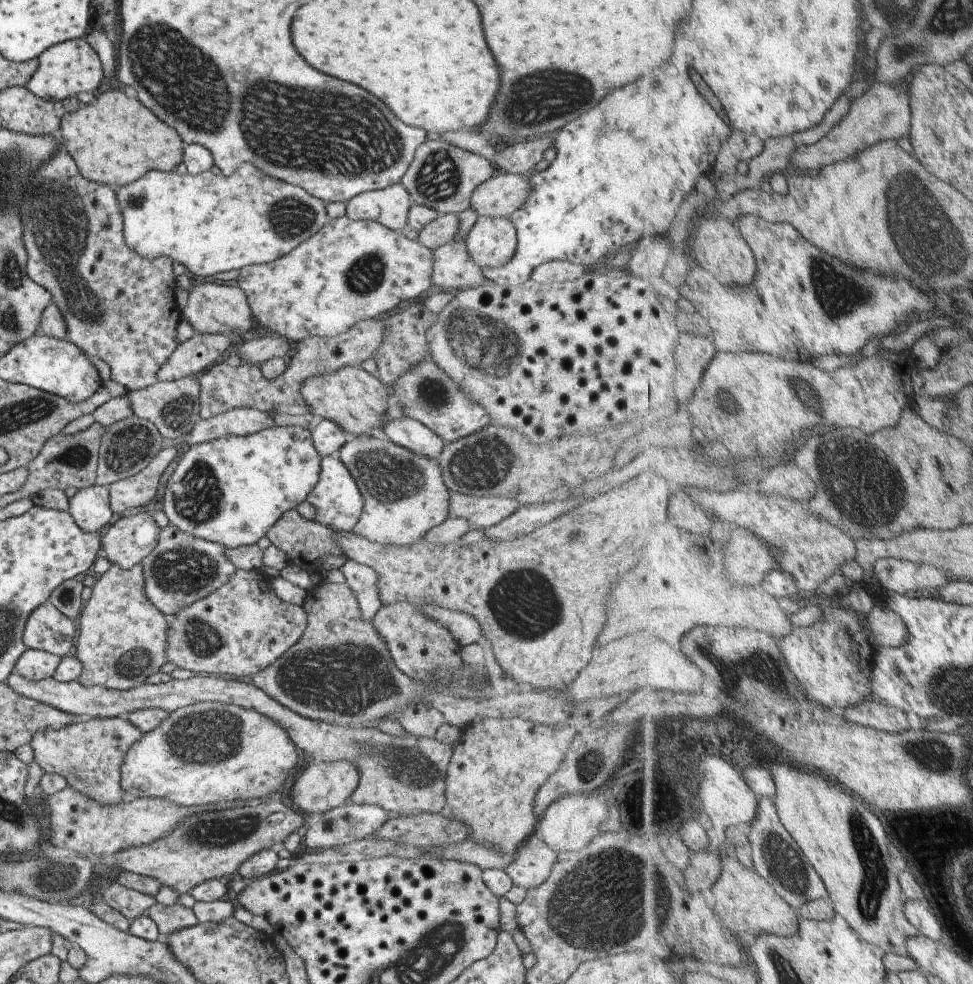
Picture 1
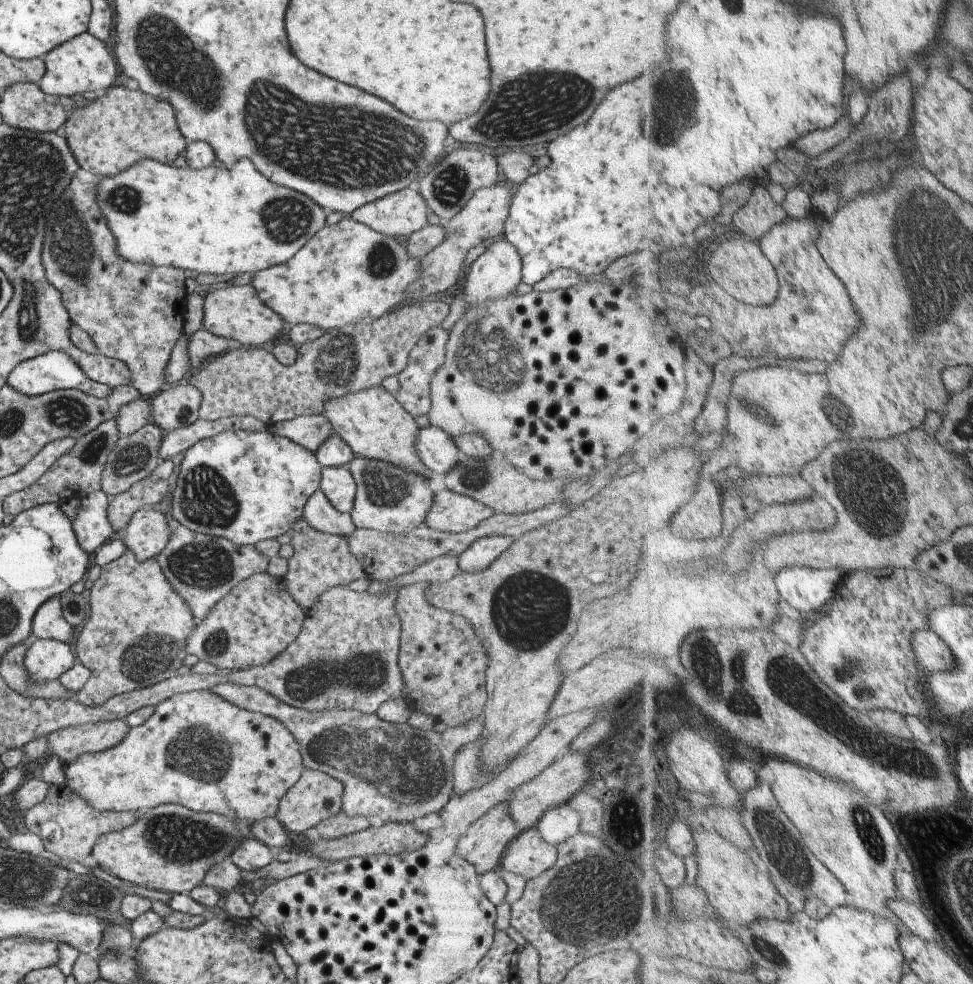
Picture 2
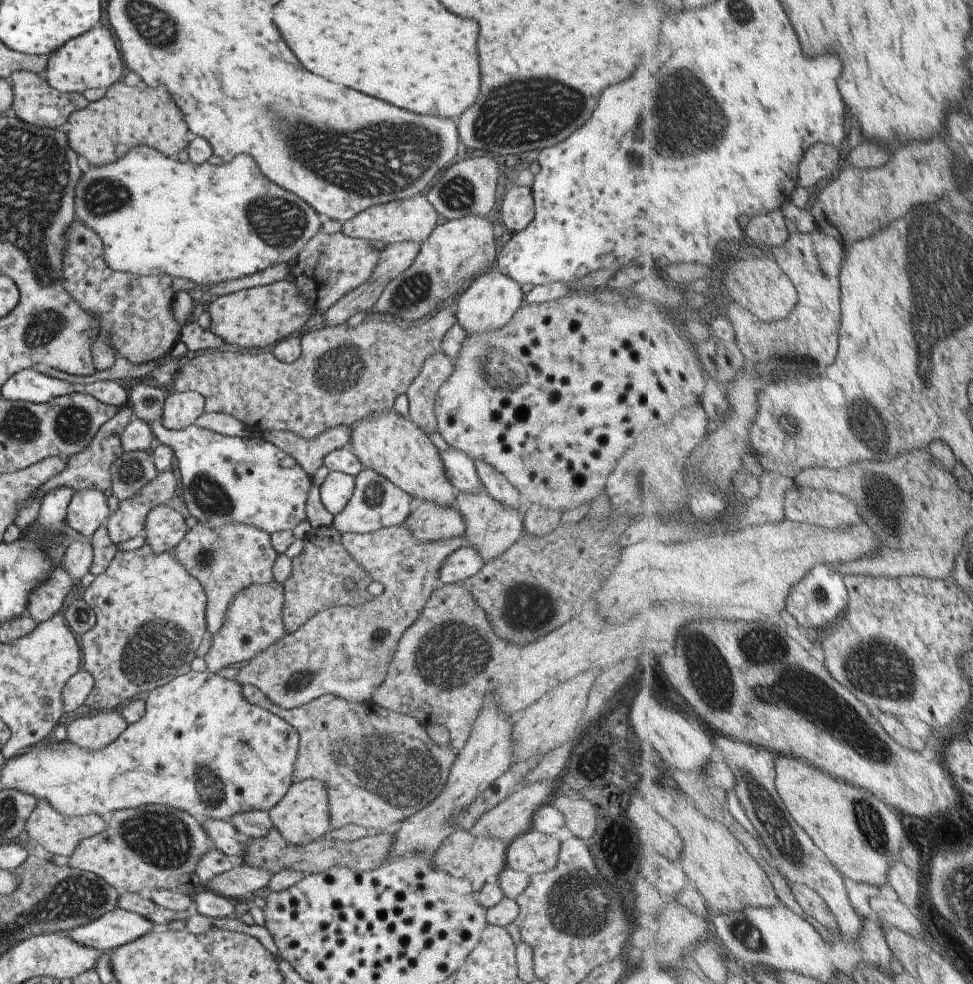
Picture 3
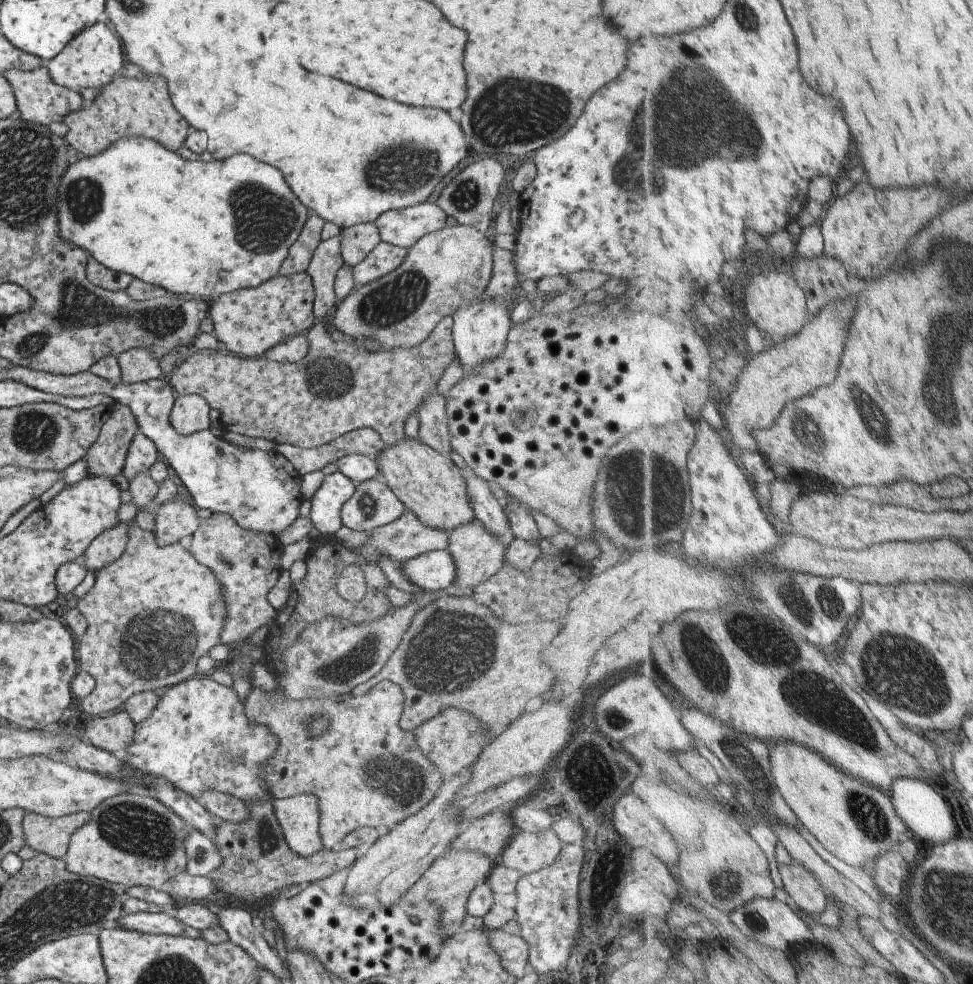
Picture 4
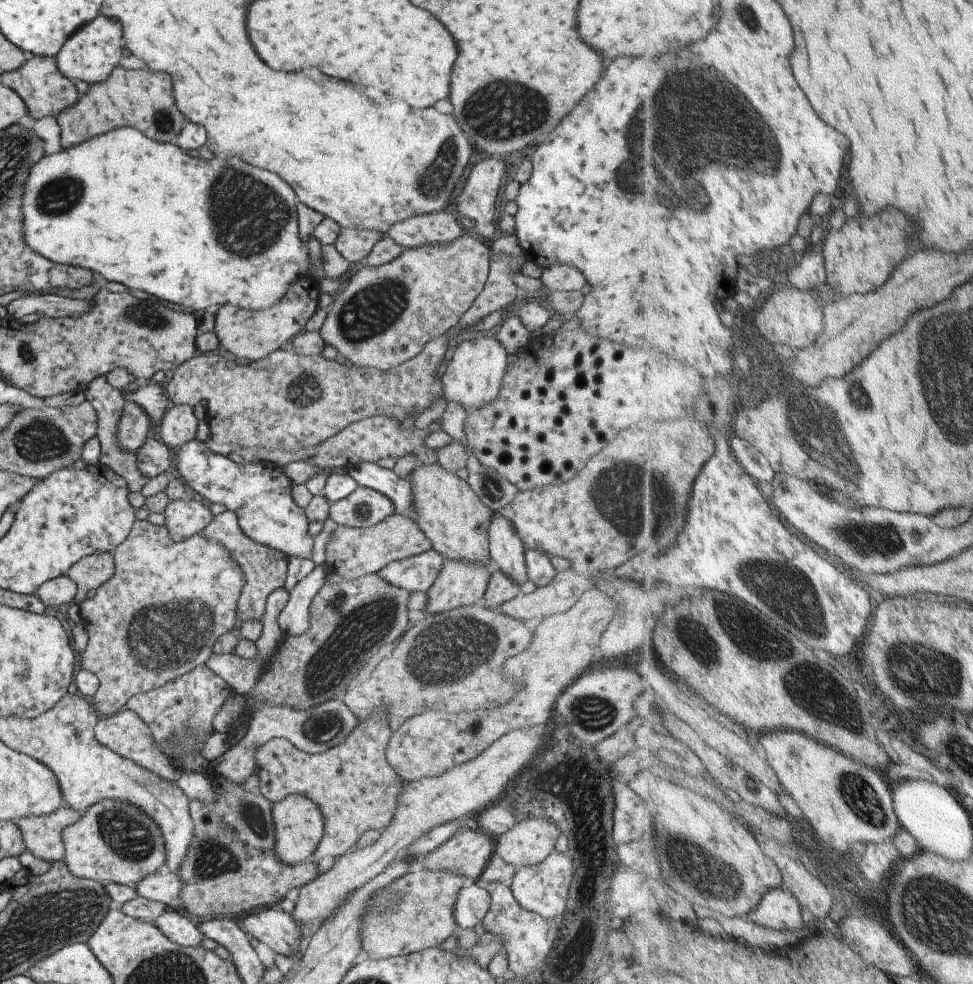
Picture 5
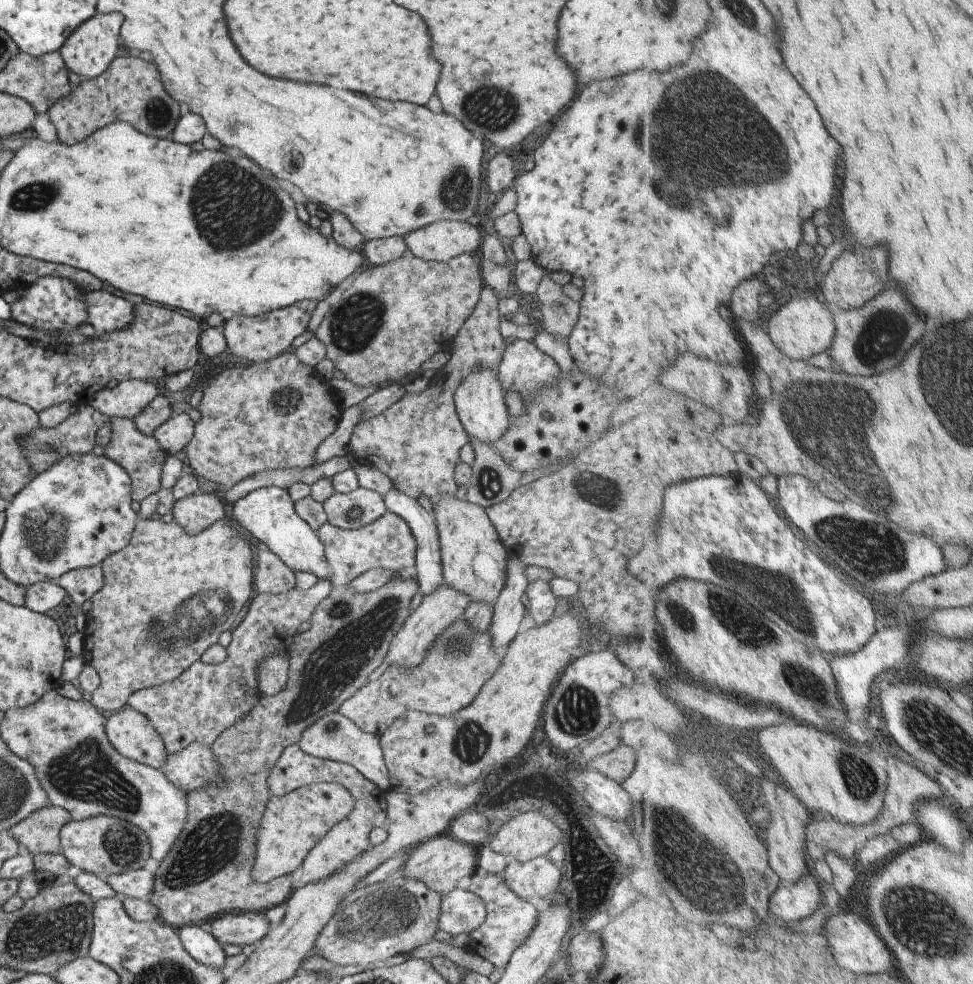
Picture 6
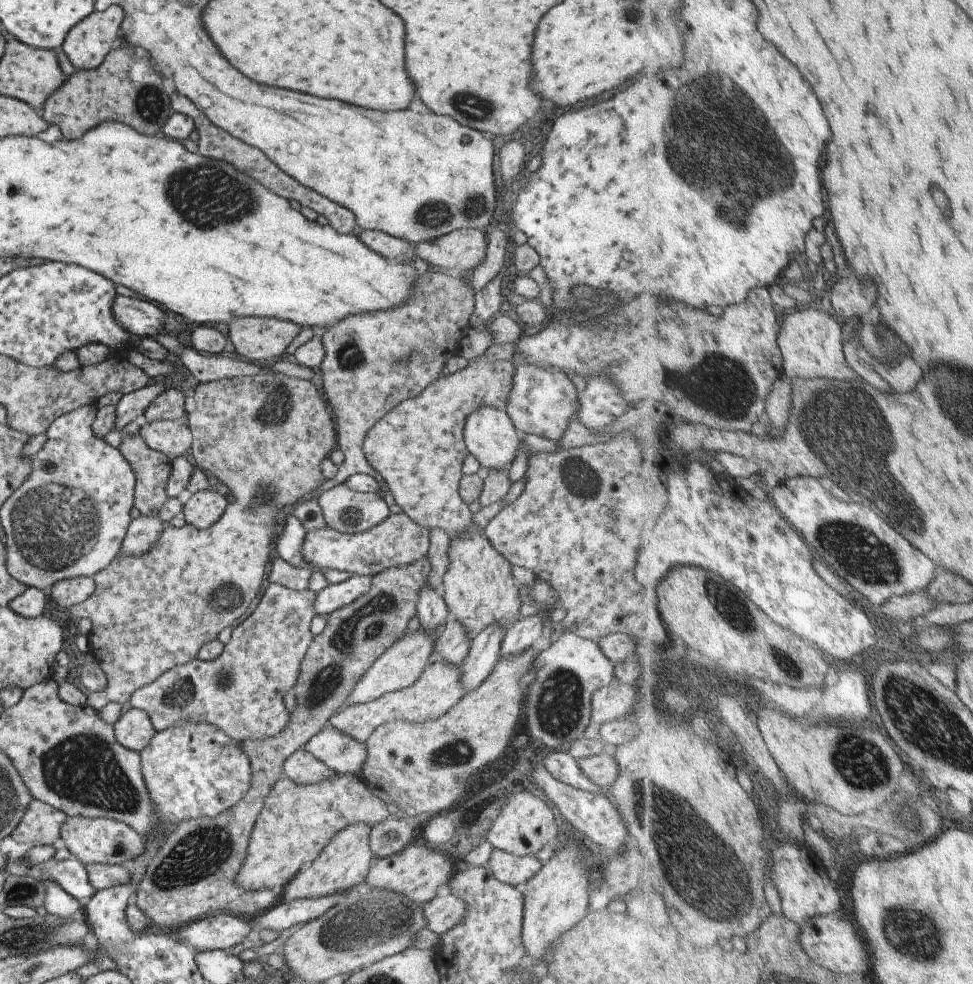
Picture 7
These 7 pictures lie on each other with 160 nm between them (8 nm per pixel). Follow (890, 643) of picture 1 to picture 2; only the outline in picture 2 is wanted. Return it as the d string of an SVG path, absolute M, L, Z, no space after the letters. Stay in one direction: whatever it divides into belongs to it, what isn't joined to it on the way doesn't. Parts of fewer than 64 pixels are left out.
M918 631L914 637L914 651L927 671L942 673L956 664L951 647L933 631Z

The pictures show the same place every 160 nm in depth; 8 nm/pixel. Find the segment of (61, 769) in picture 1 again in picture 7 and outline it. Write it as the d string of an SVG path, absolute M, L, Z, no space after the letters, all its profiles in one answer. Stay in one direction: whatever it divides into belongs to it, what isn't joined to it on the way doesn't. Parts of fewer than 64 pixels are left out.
M126 707L120 717L112 724L114 739L123 748L138 753L154 735L149 717L139 709Z

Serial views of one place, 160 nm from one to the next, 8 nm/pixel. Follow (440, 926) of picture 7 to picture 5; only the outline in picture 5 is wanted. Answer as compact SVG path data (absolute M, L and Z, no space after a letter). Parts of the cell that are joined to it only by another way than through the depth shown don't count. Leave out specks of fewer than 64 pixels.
M478 882L465 884L457 891L452 917L457 928L473 928L479 925L490 905L489 893Z

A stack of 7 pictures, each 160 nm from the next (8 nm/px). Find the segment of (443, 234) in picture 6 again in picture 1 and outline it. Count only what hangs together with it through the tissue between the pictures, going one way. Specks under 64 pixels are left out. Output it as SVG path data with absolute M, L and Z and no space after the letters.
M399 182L350 198L344 204L345 216L352 221L375 221L391 230L404 232L412 203L409 193Z

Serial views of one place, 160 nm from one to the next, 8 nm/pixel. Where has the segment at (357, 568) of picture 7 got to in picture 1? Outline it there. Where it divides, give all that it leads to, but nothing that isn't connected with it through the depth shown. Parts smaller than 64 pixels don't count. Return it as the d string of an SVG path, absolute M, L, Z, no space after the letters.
M454 492L448 500L448 518L463 519L469 530L484 530L509 516L517 506L512 497L476 497Z

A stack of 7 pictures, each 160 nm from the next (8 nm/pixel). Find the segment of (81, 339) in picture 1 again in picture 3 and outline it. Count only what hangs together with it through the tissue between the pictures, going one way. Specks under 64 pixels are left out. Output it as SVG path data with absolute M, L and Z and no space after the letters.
M75 218L64 233L66 246L62 255L63 286L84 310L96 316L98 320L99 338L104 340L107 334L115 352L124 356L131 364L151 364L151 360L159 360L160 356L170 352L173 344L180 336L180 326L172 319L170 300L174 295L171 289L171 277L167 275L134 275L110 269L102 259L102 242L91 229L79 223Z

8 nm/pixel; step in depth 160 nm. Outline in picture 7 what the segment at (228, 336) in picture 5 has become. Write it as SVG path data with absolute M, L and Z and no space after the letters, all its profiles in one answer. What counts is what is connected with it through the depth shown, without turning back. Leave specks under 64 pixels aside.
M235 318L229 324L229 342L234 352L251 362L279 356L297 334L295 324L271 318Z

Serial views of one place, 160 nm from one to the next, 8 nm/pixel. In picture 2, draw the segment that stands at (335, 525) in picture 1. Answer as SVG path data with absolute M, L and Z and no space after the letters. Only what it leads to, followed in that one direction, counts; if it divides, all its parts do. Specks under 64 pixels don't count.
M346 466L320 467L318 488L337 512L348 513L351 510L355 487L353 477Z

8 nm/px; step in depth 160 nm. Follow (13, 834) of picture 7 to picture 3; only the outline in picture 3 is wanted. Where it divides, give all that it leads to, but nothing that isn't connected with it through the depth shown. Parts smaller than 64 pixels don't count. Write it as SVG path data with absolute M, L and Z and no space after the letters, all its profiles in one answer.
M38 800L34 809L25 819L25 834L30 838L30 845L39 844L43 850L55 856L69 856L75 848L75 845L81 840L94 834L100 833L106 824L99 815L88 814L76 817L66 817L61 813L55 812L55 809L47 804L46 800Z

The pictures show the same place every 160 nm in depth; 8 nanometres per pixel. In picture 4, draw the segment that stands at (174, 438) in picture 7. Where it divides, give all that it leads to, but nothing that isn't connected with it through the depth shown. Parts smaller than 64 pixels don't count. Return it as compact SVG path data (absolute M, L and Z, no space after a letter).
M197 395L176 396L171 401L171 407L169 411L168 421L171 428L180 435L190 435L195 431L200 431L209 428L209 414L210 406L206 404L206 400L203 397Z

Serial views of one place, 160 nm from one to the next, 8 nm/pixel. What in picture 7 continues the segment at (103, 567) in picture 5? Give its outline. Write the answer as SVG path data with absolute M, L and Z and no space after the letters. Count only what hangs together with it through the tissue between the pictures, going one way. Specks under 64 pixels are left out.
M75 577L53 583L49 589L49 598L57 609L71 608L83 602L94 589L92 577Z

